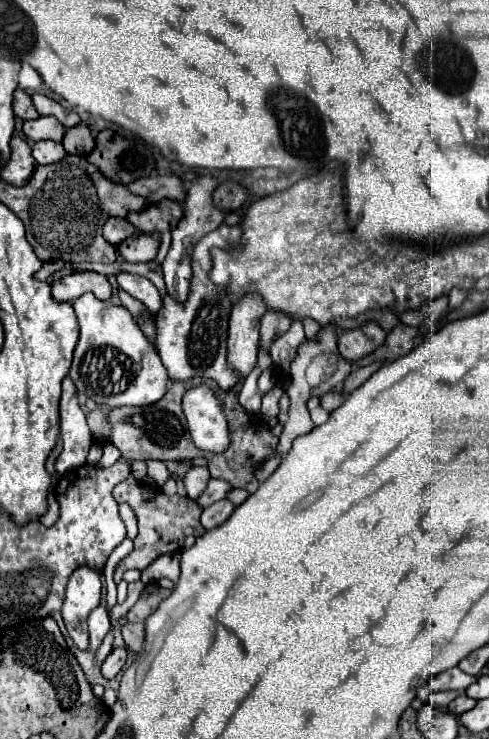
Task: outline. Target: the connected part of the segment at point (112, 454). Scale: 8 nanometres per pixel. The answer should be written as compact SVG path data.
M103 446L103 458L101 458L101 462L99 462L99 466L111 466L113 462L117 462L119 460L119 450L115 450L115 446Z

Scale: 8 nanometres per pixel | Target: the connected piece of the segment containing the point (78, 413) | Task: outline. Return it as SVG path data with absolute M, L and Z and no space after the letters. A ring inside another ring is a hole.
M71 378L63 380L63 394L59 402L59 430L63 440L63 452L55 460L55 468L59 474L75 466L83 466L87 452L93 444L91 430L87 426L85 414L77 404L77 390Z

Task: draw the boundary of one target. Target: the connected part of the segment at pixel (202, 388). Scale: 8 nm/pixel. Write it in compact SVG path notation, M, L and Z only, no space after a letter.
M207 384L193 386L183 396L183 412L189 422L189 432L197 448L205 452L225 452L231 444L227 432L227 416L223 402Z

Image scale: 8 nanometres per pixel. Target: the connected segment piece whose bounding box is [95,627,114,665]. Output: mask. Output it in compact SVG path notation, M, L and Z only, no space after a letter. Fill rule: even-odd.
M111 627L109 633L103 639L101 645L96 651L95 662L98 665L101 665L105 658L109 655L109 653L113 649L113 642L114 642L114 630Z

